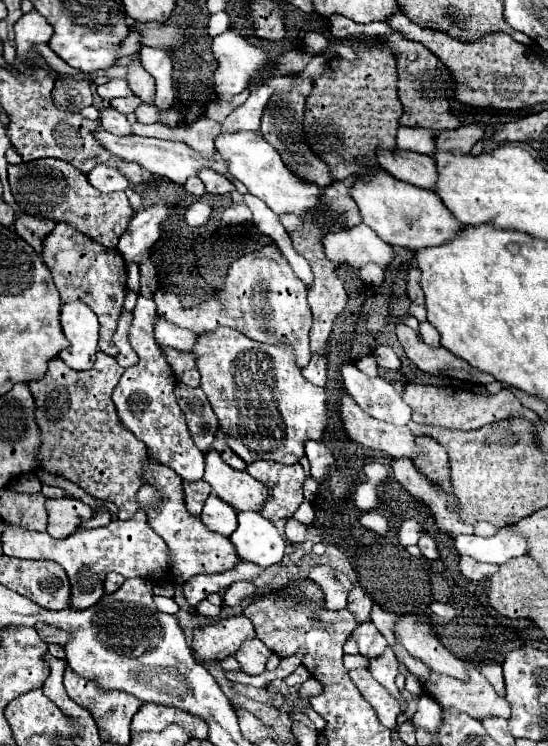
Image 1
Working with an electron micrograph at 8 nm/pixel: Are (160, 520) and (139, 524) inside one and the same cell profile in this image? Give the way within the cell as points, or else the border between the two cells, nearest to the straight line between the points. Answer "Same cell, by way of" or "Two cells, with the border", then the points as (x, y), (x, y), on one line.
Two cells, with the border (148, 483), (157, 488), (161, 499), (160, 504), (155, 509), (148, 511), (149, 522), (151, 528), (155, 530), (169, 547), (172, 558)

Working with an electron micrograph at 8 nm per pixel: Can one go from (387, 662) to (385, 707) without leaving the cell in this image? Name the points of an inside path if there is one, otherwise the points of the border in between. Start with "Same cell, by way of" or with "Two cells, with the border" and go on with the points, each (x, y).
Two cells, with the border (368, 669), (375, 677), (375, 680), (385, 686), (392, 694), (392, 697), (395, 697), (396, 701), (400, 702), (402, 712)

